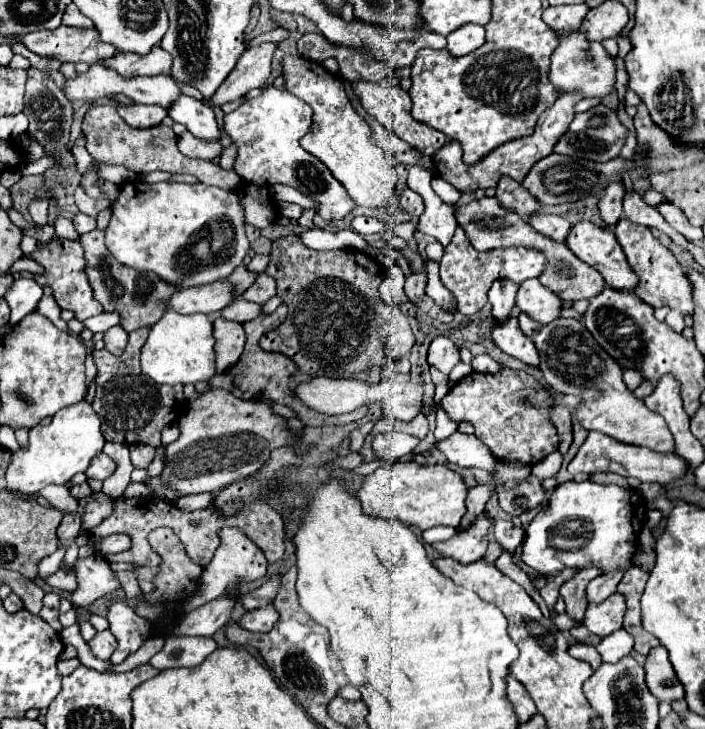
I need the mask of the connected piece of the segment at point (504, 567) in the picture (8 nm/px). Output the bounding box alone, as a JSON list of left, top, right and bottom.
[496,552,548,616]

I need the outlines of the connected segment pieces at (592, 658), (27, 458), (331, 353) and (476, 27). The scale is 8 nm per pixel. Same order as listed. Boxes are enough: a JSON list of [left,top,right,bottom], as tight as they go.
[[570,642,602,670],[6,400,104,488],[260,234,398,378],[448,24,484,56]]

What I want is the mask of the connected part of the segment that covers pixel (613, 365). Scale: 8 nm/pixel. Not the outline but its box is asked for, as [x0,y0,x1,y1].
[518,312,674,454]

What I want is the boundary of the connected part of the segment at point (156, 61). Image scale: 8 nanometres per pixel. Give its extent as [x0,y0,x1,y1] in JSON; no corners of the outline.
[104,46,172,76]

